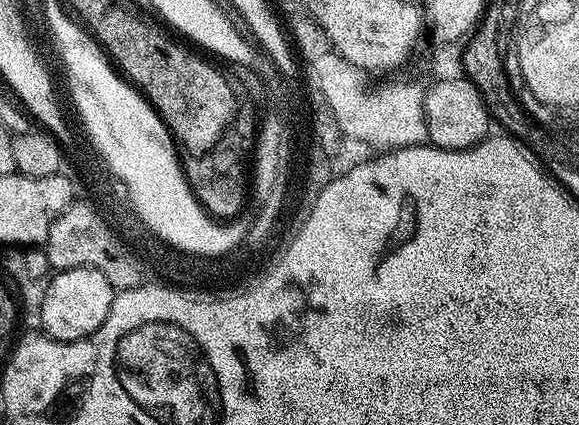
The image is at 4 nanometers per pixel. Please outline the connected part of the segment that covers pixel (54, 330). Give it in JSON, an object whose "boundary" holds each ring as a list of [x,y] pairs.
{"boundary":[[[75,267],[69,271],[56,271],[47,283],[44,300],[40,303],[40,323],[44,326],[43,334],[49,340],[73,343],[93,335],[106,321],[106,313],[110,313],[114,298],[114,289],[108,278],[98,269]]]}

